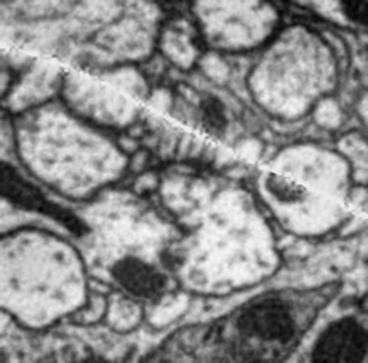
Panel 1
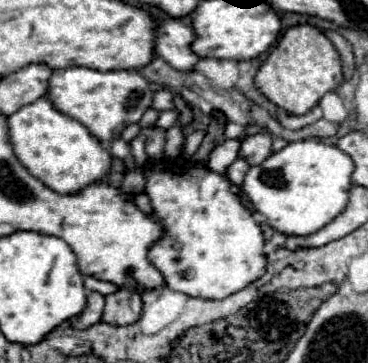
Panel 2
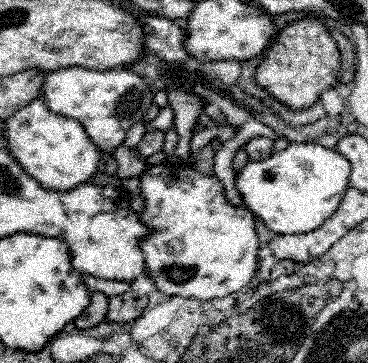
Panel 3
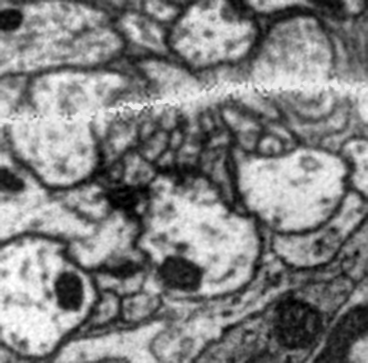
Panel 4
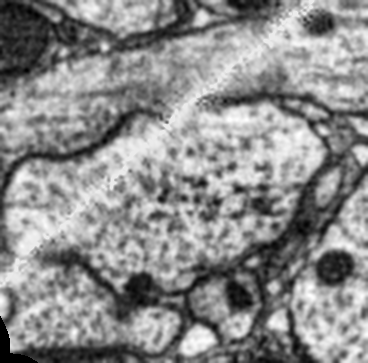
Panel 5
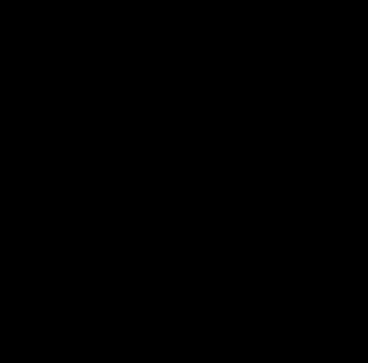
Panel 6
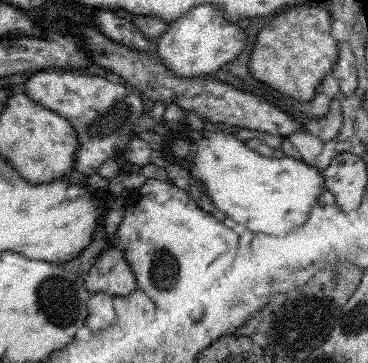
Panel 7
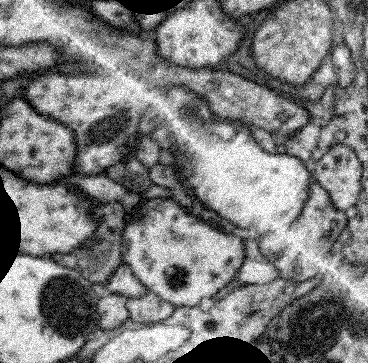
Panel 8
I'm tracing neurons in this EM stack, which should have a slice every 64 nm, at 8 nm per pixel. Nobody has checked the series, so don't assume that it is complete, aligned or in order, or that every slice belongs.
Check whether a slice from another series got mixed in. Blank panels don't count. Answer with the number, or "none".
5

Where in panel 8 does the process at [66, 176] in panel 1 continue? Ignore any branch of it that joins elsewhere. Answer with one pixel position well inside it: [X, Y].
[32, 145]

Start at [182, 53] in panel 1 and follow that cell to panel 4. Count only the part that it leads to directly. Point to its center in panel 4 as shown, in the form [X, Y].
[140, 30]

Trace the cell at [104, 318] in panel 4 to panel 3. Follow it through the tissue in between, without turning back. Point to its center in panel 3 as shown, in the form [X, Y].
[96, 312]

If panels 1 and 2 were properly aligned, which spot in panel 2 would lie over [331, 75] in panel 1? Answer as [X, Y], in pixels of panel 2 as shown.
[336, 77]

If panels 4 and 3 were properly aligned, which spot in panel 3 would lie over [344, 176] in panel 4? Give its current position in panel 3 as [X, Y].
[336, 176]

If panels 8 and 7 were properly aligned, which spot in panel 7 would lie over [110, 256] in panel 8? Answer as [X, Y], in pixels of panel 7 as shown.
[101, 249]

